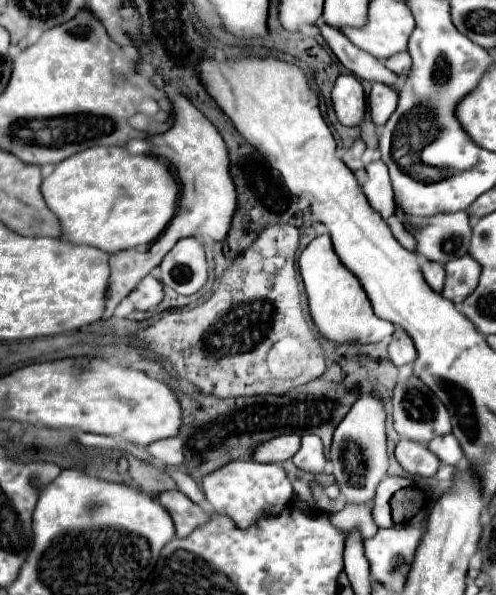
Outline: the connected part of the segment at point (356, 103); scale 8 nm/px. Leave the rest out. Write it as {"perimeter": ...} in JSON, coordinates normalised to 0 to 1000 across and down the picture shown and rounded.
{"perimeter":[[[685,126],[669,150],[669,173],[681,203],[698,213],[718,213],[738,190],[738,163],[726,136],[714,126]]]}

